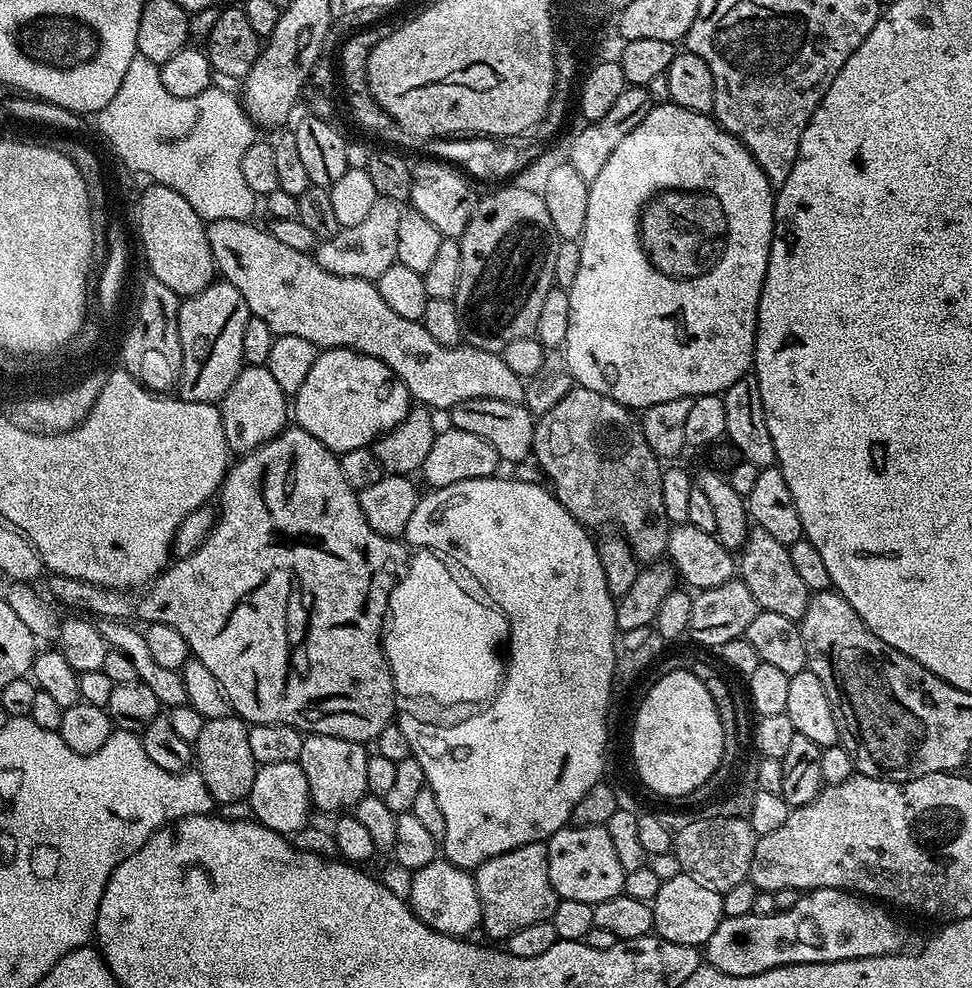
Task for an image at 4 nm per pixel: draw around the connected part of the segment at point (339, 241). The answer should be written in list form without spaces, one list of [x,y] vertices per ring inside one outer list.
[[[385,196],[374,202],[374,210],[366,214],[366,222],[358,222],[353,228],[341,228],[333,240],[321,243],[315,249],[314,259],[330,274],[376,281],[390,266],[396,263],[398,254],[398,218],[402,211],[399,200]]]

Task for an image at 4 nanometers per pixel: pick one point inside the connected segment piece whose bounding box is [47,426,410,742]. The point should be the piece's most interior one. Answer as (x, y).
(285, 602)

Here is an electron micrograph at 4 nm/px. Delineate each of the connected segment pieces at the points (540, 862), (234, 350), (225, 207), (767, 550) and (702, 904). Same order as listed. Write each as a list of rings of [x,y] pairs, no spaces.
[[[547,843],[518,846],[506,854],[498,854],[475,869],[474,877],[481,899],[482,932],[493,936],[493,941],[507,941],[514,930],[530,926],[530,922],[551,920],[556,909],[557,895],[550,886]]]
[[[223,278],[207,284],[198,294],[181,299],[178,310],[178,338],[182,342],[179,399],[203,404],[216,404],[224,399],[226,390],[234,386],[234,378],[238,378],[241,368],[245,367],[242,333],[249,315],[246,298]]]
[[[137,54],[130,62],[130,66],[126,66],[126,74],[122,74],[122,86],[118,86],[118,94],[114,94],[114,98],[110,98],[106,107],[96,114],[96,120],[98,120],[101,134],[108,140],[109,146],[113,148],[126,167],[134,172],[141,172],[144,176],[149,176],[147,178],[149,181],[178,190],[178,194],[182,194],[182,198],[186,198],[186,202],[194,206],[194,214],[198,214],[205,222],[222,218],[248,220],[251,212],[258,208],[258,198],[252,193],[250,186],[246,186],[246,178],[242,178],[242,154],[246,154],[246,146],[250,146],[258,139],[258,130],[249,119],[247,112],[244,111],[241,101],[233,93],[213,86],[200,95],[194,95],[193,98],[174,98],[174,94],[170,94],[170,90],[162,86],[160,65],[150,62],[150,58]]]
[[[752,526],[744,539],[744,547],[738,552],[738,576],[754,594],[754,602],[765,612],[782,614],[782,618],[800,621],[806,614],[810,595],[806,582],[798,574],[798,569],[790,563],[788,545],[777,542],[767,530]]]
[[[683,874],[663,881],[651,905],[655,935],[666,942],[678,942],[691,948],[707,945],[708,939],[712,937],[714,930],[718,930],[720,921],[725,917],[723,895],[694,877]]]

